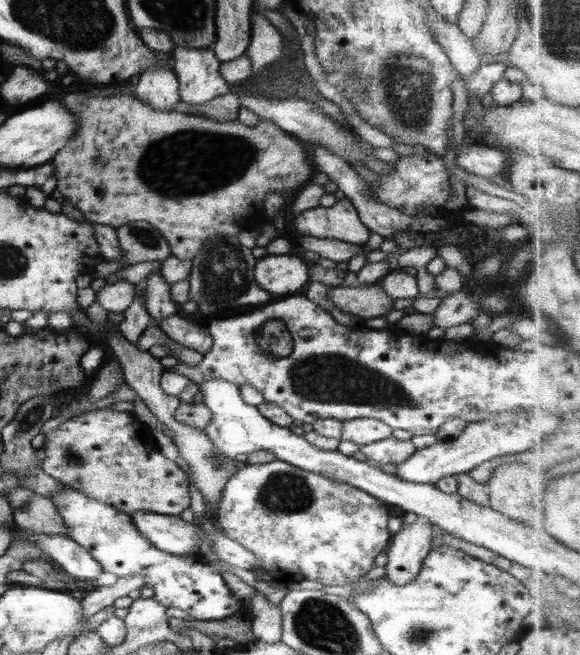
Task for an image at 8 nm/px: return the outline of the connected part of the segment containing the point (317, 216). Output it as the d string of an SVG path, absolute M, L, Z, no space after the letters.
M346 197L336 200L331 207L318 206L300 212L292 221L292 229L304 236L331 238L359 245L366 243L371 234Z

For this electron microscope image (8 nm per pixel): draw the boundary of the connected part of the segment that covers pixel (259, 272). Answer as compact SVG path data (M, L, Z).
M294 254L258 258L253 270L256 284L270 294L291 296L311 280L308 261Z

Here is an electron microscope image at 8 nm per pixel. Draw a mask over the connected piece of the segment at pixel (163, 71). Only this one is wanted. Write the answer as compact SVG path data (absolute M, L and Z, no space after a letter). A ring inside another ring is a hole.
M154 66L138 76L135 95L154 110L172 111L173 104L181 99L179 81L170 66Z

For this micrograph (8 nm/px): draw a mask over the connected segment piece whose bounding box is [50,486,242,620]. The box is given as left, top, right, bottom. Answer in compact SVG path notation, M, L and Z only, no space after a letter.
M64 486L64 491L50 497L50 500L65 520L66 535L70 539L88 550L106 572L112 572L119 578L141 572L145 586L152 588L153 597L162 606L186 610L196 620L220 620L241 612L230 582L225 581L220 573L198 557L178 557L154 548L141 536L129 514L92 500L70 486Z

